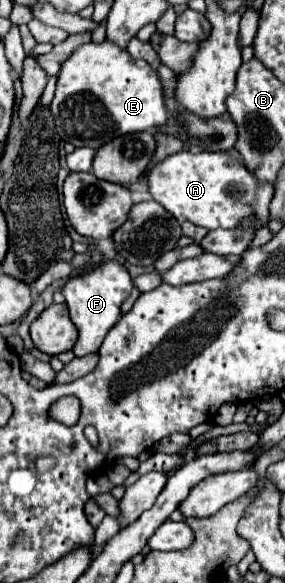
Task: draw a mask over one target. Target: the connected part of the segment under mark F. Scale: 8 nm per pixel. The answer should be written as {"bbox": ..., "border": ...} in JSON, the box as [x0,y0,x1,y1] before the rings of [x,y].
{"bbox":[63,260,133,356],"border":[[[107,260],[101,262],[97,268],[81,274],[81,276],[71,276],[65,286],[63,286],[63,296],[65,296],[65,304],[69,308],[71,320],[79,330],[79,340],[73,348],[75,356],[87,356],[99,350],[105,334],[113,328],[113,324],[119,318],[121,312],[121,302],[125,298],[129,298],[133,290],[133,282],[131,276],[127,272],[127,268],[117,262],[117,260]]]}

